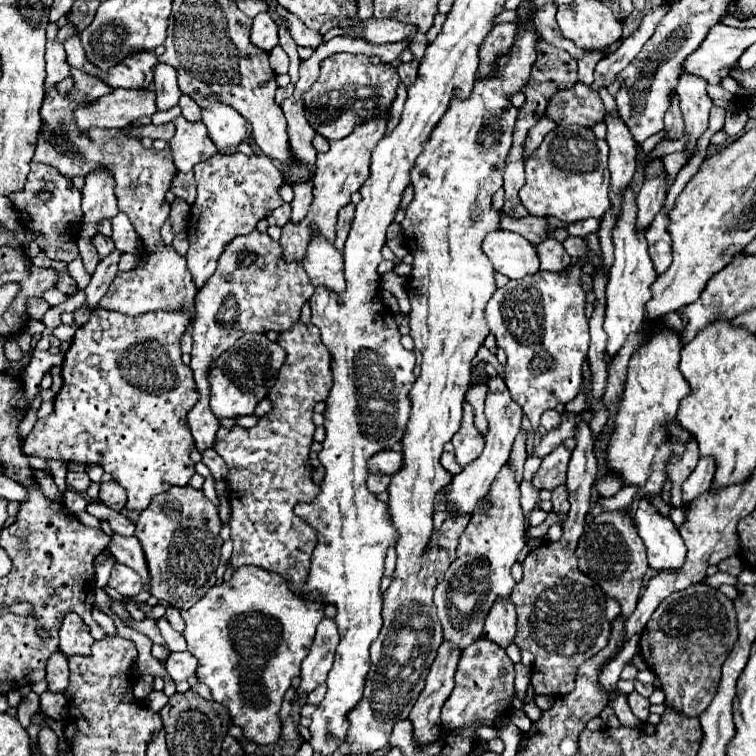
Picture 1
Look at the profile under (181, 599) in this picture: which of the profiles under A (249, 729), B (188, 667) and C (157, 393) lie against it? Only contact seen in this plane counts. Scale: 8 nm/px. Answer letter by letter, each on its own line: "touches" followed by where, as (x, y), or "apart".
A: touches (198, 599)
B: apart
C: touches (162, 492)

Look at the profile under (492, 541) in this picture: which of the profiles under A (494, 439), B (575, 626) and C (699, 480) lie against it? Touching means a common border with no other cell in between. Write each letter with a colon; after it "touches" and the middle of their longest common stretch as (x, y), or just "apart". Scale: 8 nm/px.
A: touches (488, 494)
B: touches (512, 589)
C: apart

